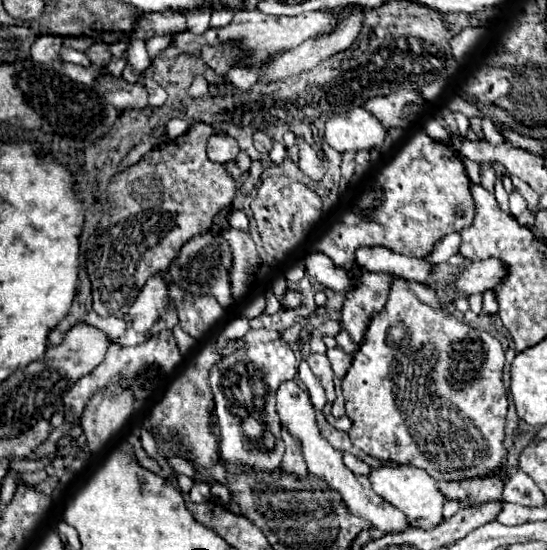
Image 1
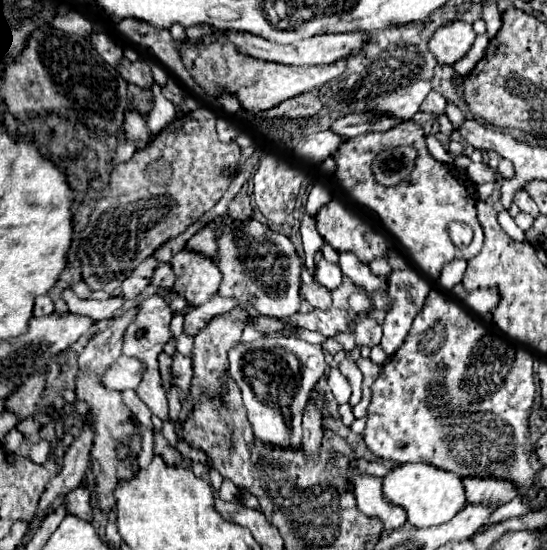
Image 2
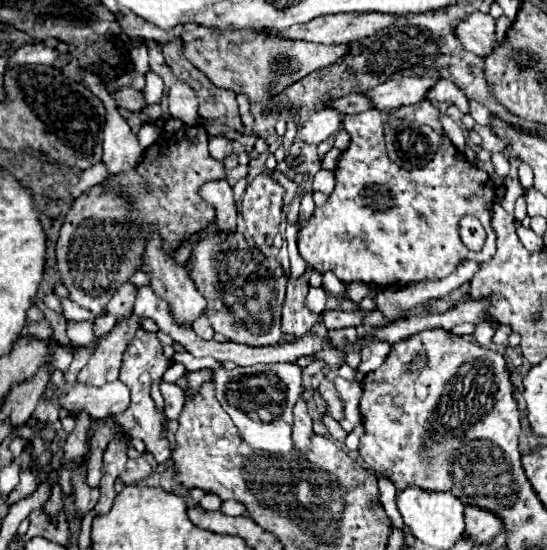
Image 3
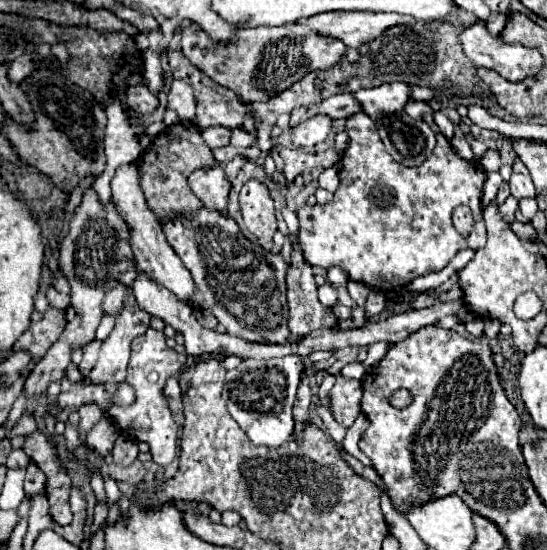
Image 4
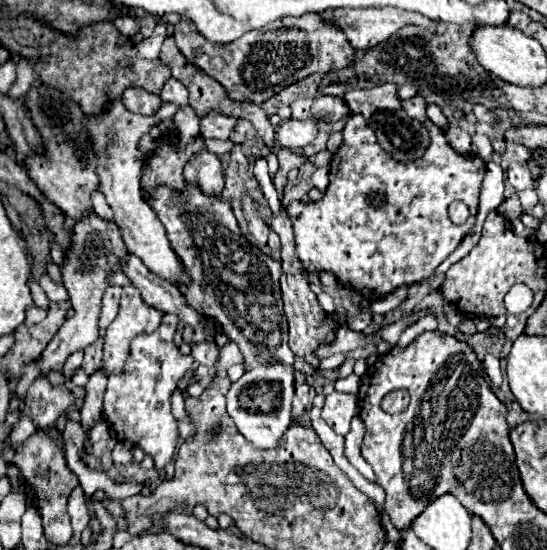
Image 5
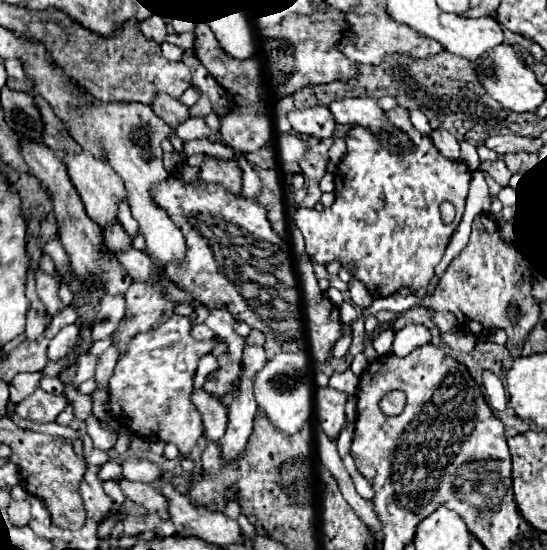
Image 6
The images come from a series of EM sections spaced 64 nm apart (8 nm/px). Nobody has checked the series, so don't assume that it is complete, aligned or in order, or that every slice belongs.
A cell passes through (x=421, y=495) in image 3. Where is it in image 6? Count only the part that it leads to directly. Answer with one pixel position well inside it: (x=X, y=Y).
(x=441, y=538)

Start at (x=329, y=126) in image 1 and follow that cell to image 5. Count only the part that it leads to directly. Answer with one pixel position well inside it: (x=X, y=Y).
(x=293, y=134)

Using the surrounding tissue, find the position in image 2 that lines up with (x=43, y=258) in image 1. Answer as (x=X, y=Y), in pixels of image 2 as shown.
(x=43, y=242)

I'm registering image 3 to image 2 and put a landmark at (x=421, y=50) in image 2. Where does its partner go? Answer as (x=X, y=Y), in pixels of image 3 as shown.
(x=432, y=31)

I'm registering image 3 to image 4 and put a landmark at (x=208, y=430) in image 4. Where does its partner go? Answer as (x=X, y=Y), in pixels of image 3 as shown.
(x=204, y=427)

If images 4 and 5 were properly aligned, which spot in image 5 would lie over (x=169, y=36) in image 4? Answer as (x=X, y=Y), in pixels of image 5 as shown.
(x=161, y=30)

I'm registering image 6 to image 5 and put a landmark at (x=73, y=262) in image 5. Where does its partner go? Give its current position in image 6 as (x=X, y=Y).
(x=83, y=263)

